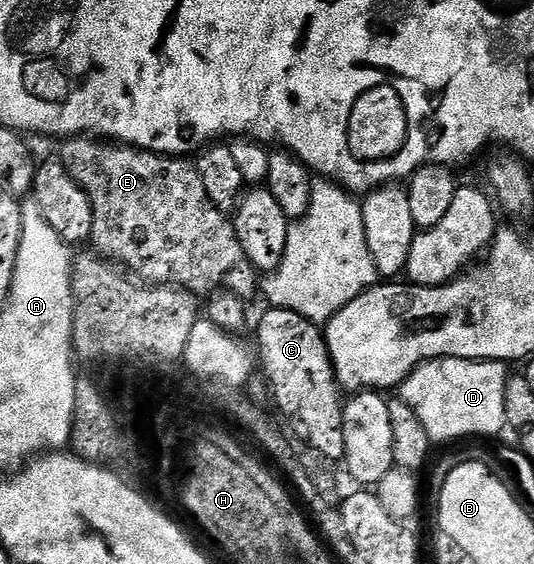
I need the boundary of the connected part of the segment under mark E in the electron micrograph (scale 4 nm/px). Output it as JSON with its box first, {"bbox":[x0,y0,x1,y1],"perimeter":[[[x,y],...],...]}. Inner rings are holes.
{"bbox":[57,134,260,298],"perimeter":[[[94,134],[67,136],[61,144],[57,159],[74,181],[86,189],[92,202],[92,244],[101,255],[125,266],[131,273],[147,276],[150,279],[147,281],[173,282],[195,294],[226,288],[237,296],[250,298],[259,291],[260,273],[248,262],[248,254],[244,254],[244,246],[236,238],[233,219],[220,211],[208,196],[208,190],[204,190],[204,181],[193,159],[147,152]]]}

